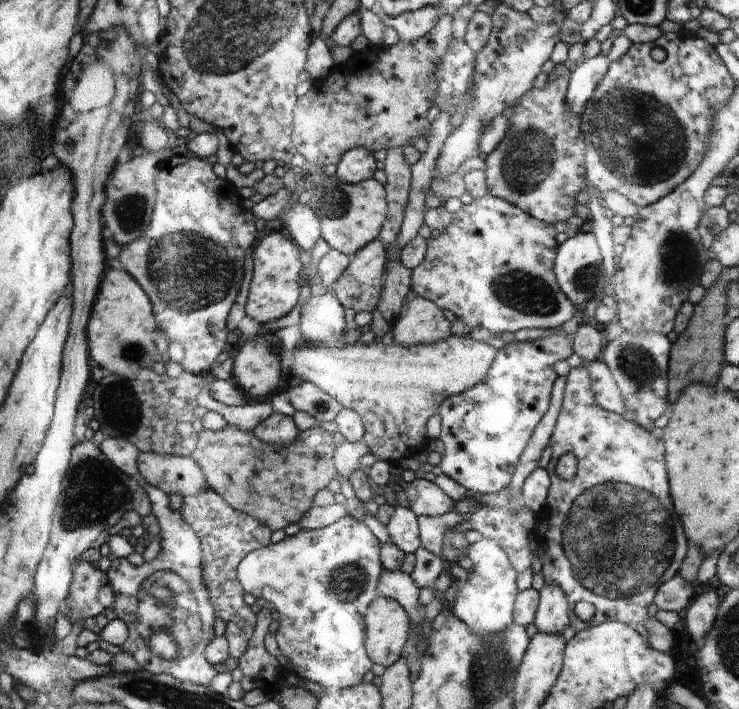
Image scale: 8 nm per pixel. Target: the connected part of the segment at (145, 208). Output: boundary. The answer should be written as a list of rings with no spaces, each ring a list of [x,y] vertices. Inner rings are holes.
[[[145,150],[141,156],[129,156],[127,162],[117,162],[117,168],[113,168],[113,176],[109,176],[107,186],[109,200],[105,200],[103,222],[113,230],[115,240],[121,246],[139,240],[147,232],[153,220],[153,212],[157,210],[157,180],[161,176],[161,166],[163,164],[157,160],[157,156]]]

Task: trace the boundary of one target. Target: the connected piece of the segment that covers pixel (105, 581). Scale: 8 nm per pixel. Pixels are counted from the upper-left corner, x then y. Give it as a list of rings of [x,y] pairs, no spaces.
[[[77,560],[73,570],[75,570],[75,580],[71,584],[71,592],[73,588],[81,588],[81,590],[75,590],[71,596],[75,602],[79,602],[79,606],[85,608],[87,612],[85,616],[95,618],[107,608],[113,610],[113,604],[117,602],[117,594],[113,592],[109,572],[103,572],[97,564],[81,562],[81,560]]]

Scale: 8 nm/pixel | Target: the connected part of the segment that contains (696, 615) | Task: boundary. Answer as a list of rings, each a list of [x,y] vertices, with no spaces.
[[[705,588],[701,594],[693,596],[693,600],[689,602],[689,608],[685,610],[685,628],[691,638],[699,642],[703,640],[705,632],[713,622],[719,602],[721,602],[719,596],[711,588]]]

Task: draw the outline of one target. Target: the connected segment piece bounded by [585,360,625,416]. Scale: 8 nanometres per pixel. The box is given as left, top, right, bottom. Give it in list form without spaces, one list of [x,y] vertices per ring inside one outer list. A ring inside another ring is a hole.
[[[595,360],[585,366],[585,372],[589,374],[589,384],[591,384],[591,392],[595,396],[595,404],[605,412],[621,416],[625,412],[623,402],[621,402],[619,390],[615,386],[607,366],[601,360]]]

